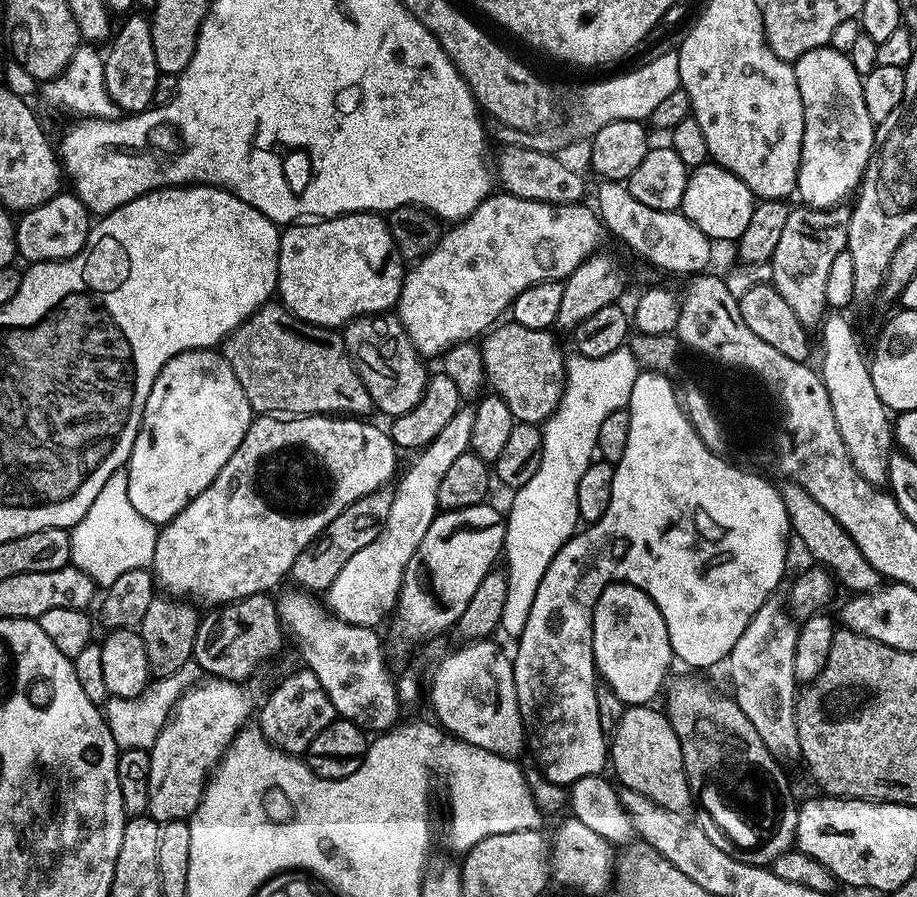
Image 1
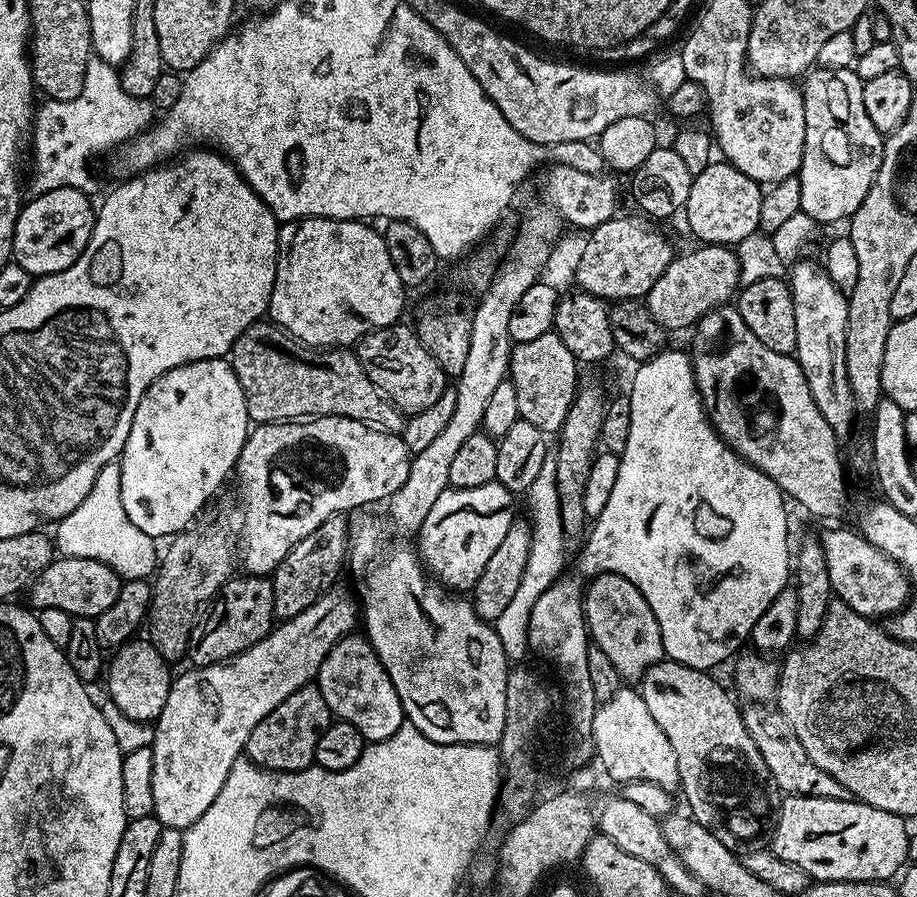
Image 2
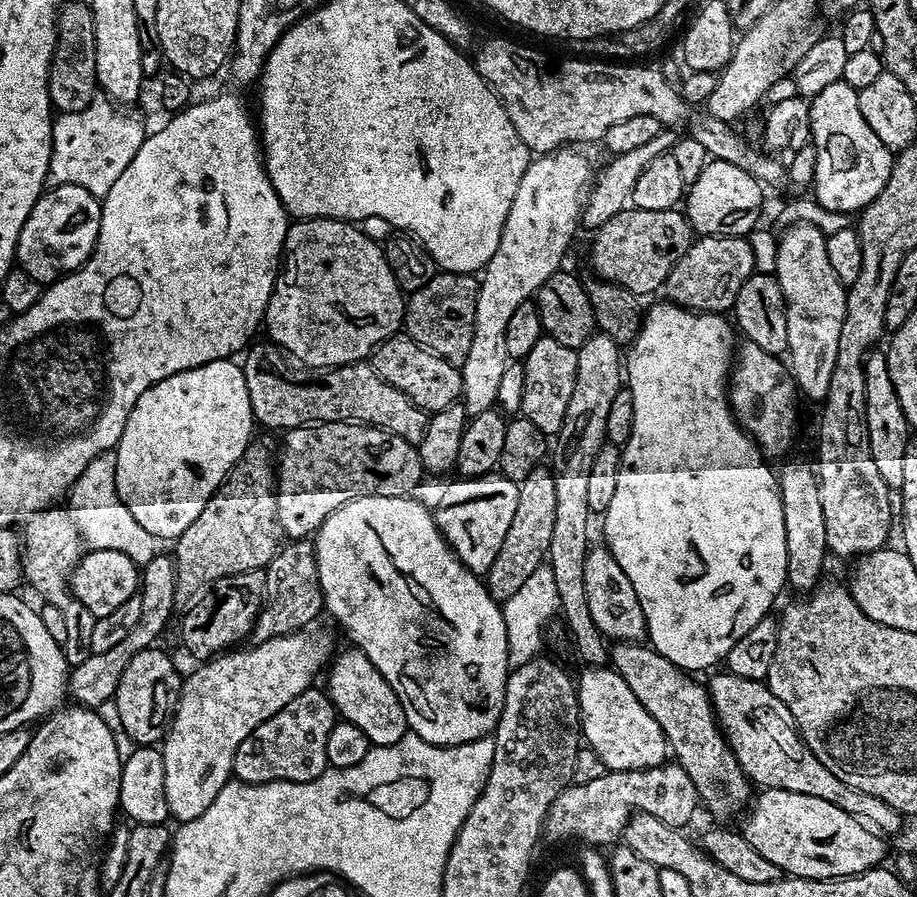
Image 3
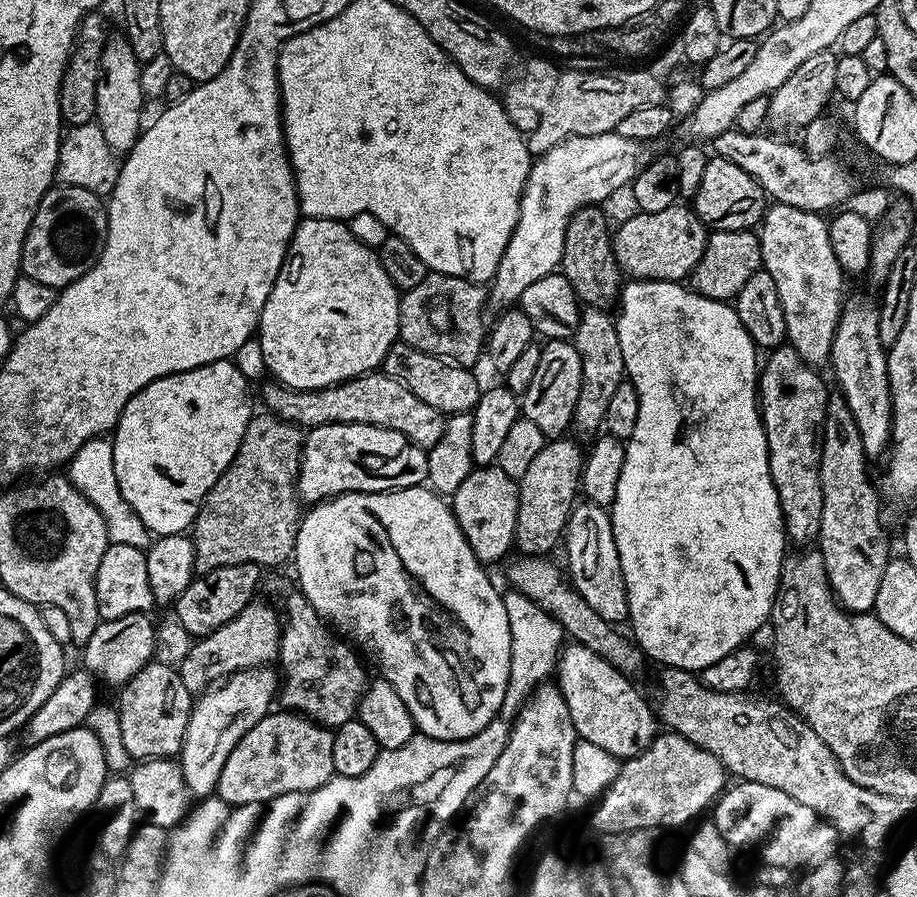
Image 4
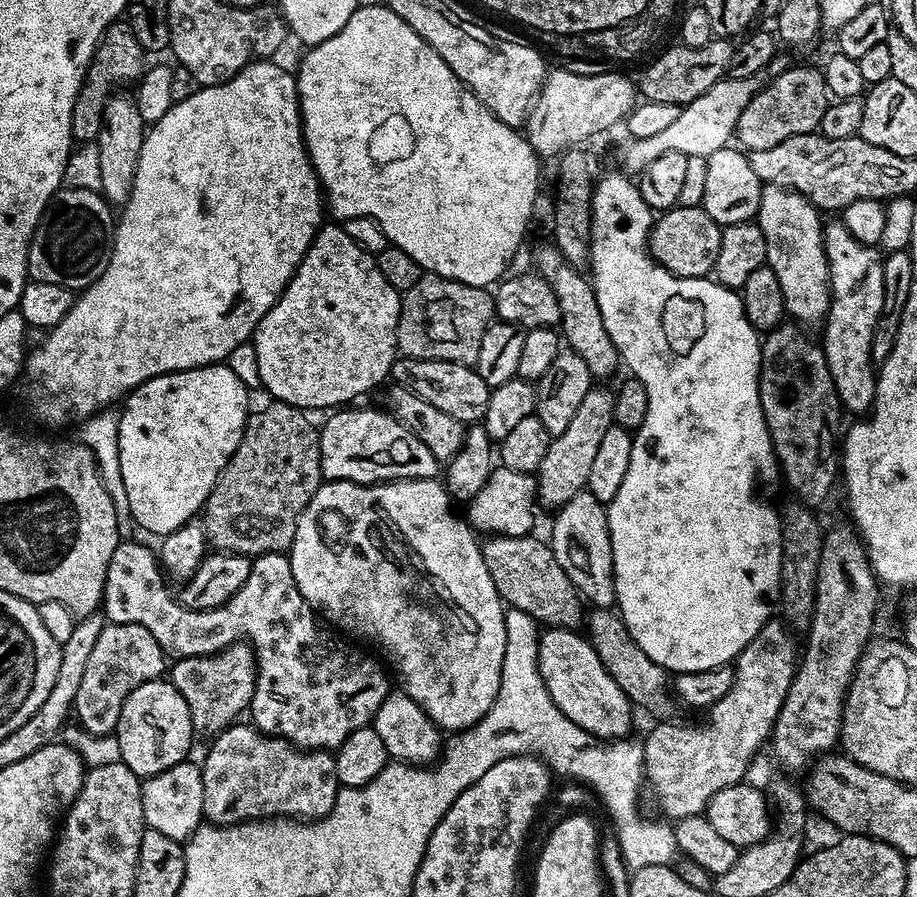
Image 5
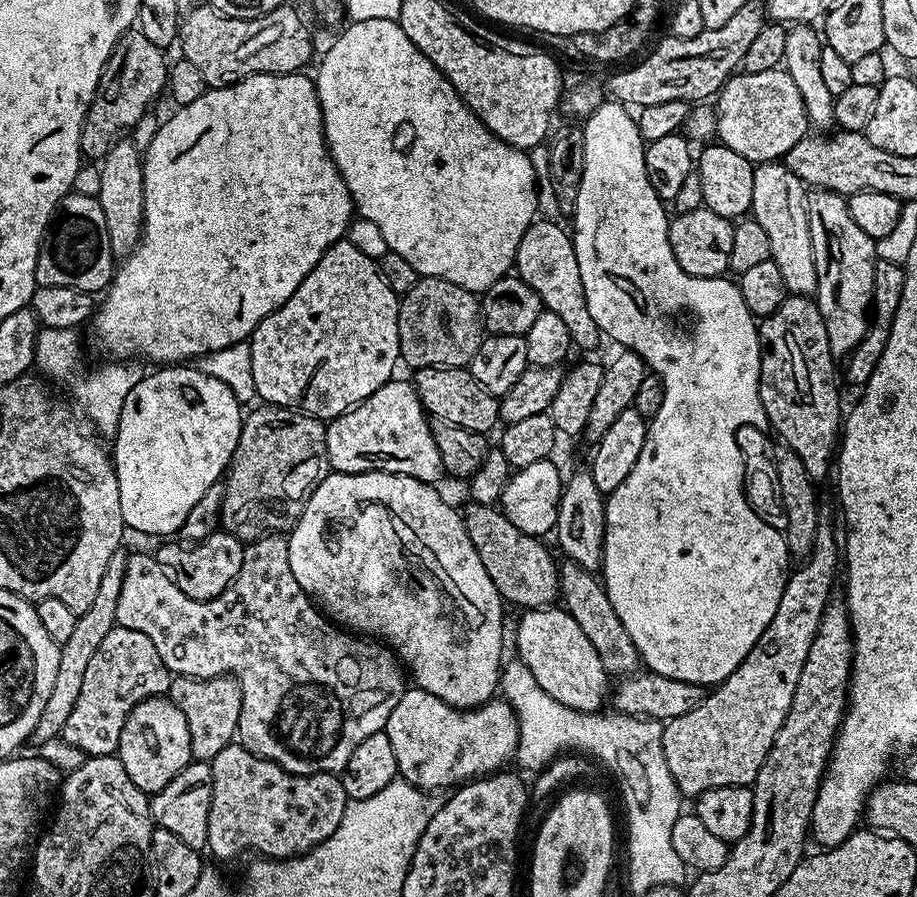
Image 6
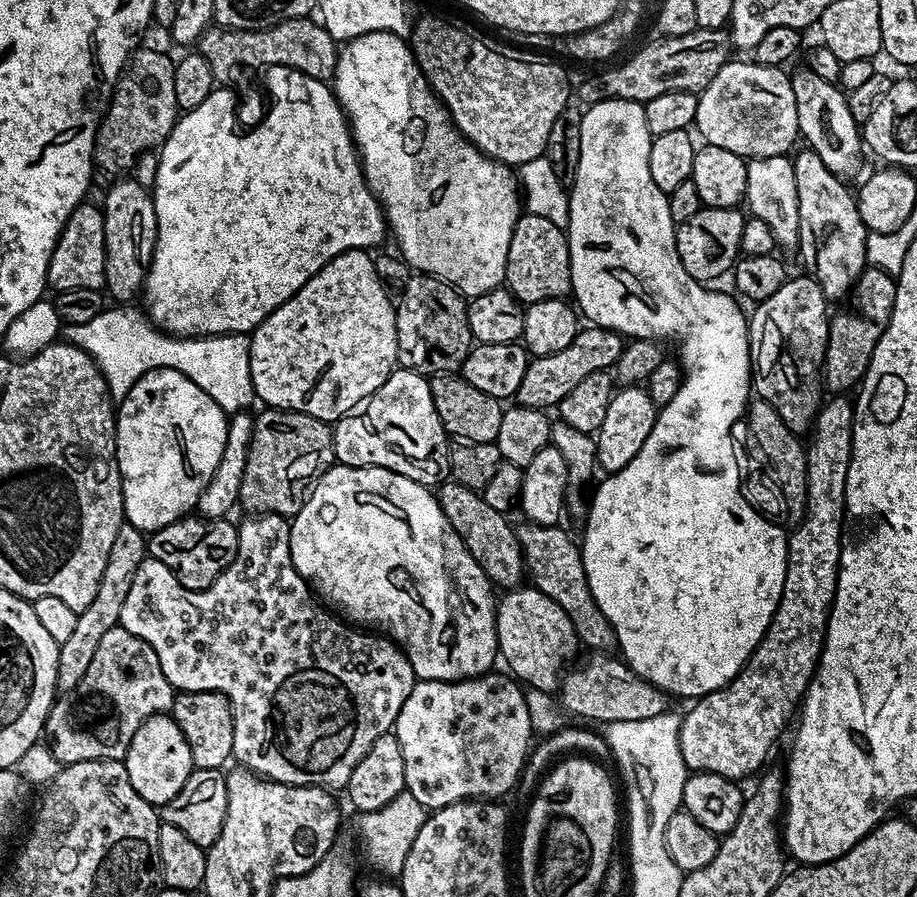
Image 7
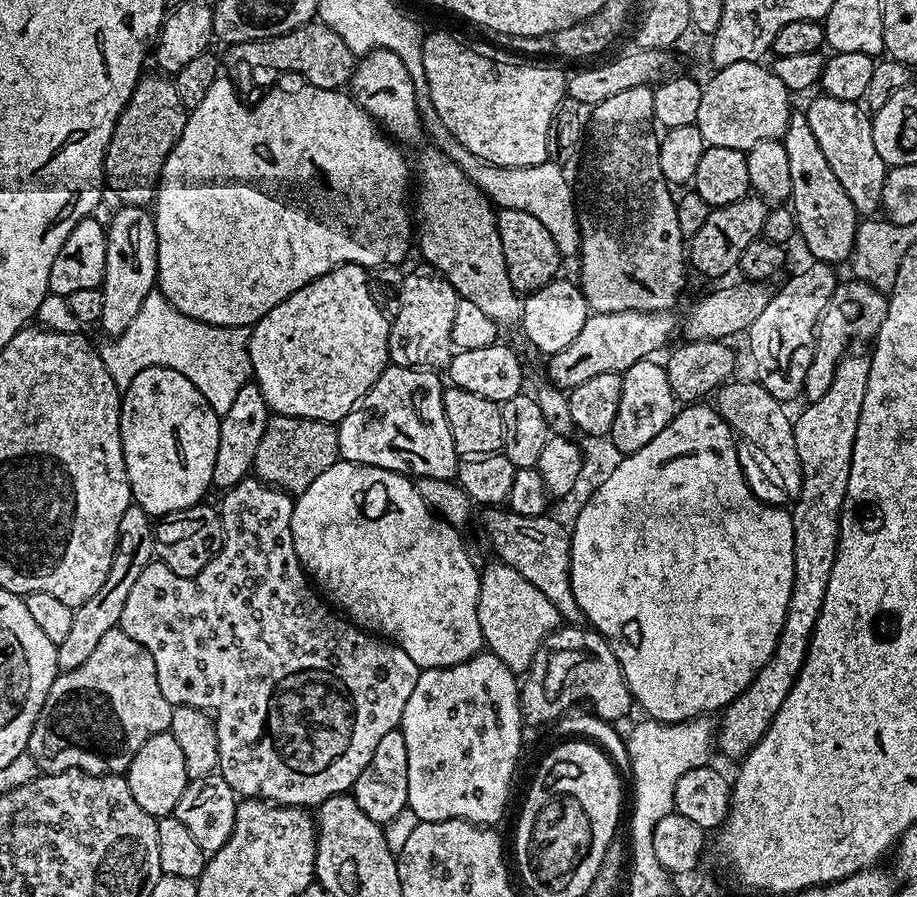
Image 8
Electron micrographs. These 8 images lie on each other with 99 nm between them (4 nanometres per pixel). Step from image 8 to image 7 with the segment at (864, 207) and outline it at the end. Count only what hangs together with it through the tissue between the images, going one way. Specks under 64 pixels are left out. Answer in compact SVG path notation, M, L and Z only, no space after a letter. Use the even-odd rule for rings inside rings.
M804 70L791 77L794 102L798 106L798 126L800 136L807 147L831 172L841 178L859 177L860 148L862 152L862 128L854 118L848 105L848 96L833 81L818 78L811 70Z

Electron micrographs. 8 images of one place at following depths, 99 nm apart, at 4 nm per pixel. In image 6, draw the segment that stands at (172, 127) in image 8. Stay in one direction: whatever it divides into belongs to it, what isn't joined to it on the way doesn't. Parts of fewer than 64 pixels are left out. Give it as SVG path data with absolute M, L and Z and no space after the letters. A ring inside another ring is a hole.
M133 26L118 38L118 42L112 48L110 58L102 70L102 78L98 82L96 97L90 102L86 118L82 122L82 134L80 135L80 154L92 162L103 160L110 150L110 146L125 135L127 128L132 128L148 112L148 107L155 102L168 86L169 61L166 59L165 49L154 46L146 34L142 34L139 27Z

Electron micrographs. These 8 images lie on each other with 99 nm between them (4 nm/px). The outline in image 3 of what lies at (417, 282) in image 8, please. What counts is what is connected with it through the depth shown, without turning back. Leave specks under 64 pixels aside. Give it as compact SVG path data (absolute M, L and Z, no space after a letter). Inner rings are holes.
M443 270L437 271L437 274L434 278L430 278L430 282L426 282L426 286L422 286L422 290L418 290L417 292L411 293L407 297L406 303L404 305L404 322L402 325L403 331L406 335L409 336L414 342L418 342L421 344L423 348L426 350L430 350L437 356L438 358L442 358L446 362L450 362L451 364L461 366L464 362L466 362L466 356L470 351L470 342L473 341L474 335L474 320L475 320L475 299L478 298L480 281L477 279L475 275L466 273L466 272L445 272Z

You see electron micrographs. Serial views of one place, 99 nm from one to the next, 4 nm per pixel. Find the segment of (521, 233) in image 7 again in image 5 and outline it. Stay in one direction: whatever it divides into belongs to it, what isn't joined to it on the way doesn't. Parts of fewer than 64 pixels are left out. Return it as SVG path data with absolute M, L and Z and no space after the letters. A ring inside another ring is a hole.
M555 246L537 250L534 268L550 284L550 290L554 290L554 298L558 298L558 328L570 351L578 354L578 358L582 358L582 362L590 366L590 374L594 378L608 376L616 367L619 369L622 361L614 342L610 342L610 333L602 323L602 310L598 310L598 298L592 289L591 279L572 266Z

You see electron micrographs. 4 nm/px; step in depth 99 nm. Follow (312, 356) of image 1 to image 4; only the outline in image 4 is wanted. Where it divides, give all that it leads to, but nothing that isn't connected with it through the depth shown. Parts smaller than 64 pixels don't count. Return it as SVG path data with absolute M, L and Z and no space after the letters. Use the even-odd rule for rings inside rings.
M380 370L367 372L365 376L317 392L299 392L279 382L271 383L260 392L268 407L265 409L271 415L281 416L291 424L305 429L316 428L319 424L373 424L379 428L394 430L425 450L432 448L434 442L442 438L445 413L434 410L434 406L422 402L414 394L410 394L406 386L394 382L394 378L384 375Z

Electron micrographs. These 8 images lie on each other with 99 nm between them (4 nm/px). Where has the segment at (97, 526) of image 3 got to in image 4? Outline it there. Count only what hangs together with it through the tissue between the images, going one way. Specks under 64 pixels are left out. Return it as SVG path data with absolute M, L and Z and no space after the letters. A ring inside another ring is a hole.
M96 436L90 442L82 445L78 454L74 454L74 458L67 465L66 475L73 486L96 507L98 514L102 514L111 543L147 549L154 536L148 531L142 518L138 518L138 514L132 509L130 502L126 502L126 498L122 498L122 490L118 490L118 478L114 474L114 450L111 439Z

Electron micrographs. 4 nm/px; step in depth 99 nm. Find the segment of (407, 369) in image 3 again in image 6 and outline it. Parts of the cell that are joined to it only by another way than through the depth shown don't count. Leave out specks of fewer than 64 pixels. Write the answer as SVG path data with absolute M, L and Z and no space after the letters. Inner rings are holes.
M467 367L463 368L417 368L410 383L416 387L418 398L424 411L432 420L454 422L454 426L462 426L462 430L491 433L495 424L501 423L500 401L477 382Z

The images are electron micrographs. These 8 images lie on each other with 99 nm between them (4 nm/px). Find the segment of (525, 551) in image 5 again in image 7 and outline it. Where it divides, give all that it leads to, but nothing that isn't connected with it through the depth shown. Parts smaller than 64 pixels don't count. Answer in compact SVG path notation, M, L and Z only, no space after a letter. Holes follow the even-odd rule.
M451 478L439 485L436 500L442 506L442 514L446 514L458 538L462 538L474 562L482 566L489 581L497 589L511 590L523 581L520 579L525 579L526 565L516 537L516 528L508 521L509 517L505 513L493 510L477 489L462 486L457 480Z

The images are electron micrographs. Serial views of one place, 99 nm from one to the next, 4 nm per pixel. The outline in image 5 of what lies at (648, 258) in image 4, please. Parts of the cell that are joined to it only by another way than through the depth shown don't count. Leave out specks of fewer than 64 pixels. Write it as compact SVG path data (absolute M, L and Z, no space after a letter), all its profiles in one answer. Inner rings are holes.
M674 207L661 211L655 217L652 232L648 235L648 252L663 268L670 270L675 276L682 278L707 277L715 269L718 262L718 250L722 246L722 228L704 212L703 207L682 208Z

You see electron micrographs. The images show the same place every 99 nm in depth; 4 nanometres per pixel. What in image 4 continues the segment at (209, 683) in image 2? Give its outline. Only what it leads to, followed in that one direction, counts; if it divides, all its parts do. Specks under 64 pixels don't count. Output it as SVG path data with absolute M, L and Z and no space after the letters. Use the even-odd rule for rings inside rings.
M265 666L236 672L195 697L178 753L182 778L186 778L186 786L193 797L207 798L215 793L218 774L222 772L226 758L230 758L230 750L234 750L242 737L258 726L263 716L273 711L277 696L277 669Z

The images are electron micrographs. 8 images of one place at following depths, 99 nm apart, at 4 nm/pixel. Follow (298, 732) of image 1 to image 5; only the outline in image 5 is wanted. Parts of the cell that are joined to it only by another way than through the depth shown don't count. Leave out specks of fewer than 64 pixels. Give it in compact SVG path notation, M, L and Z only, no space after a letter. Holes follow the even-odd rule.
M248 722L230 725L211 744L212 749L205 754L200 769L204 820L207 823L244 824L247 820L265 818L295 818L307 822L321 820L336 805L336 793L342 785L338 778L336 758L331 751L297 748L279 736L268 736Z

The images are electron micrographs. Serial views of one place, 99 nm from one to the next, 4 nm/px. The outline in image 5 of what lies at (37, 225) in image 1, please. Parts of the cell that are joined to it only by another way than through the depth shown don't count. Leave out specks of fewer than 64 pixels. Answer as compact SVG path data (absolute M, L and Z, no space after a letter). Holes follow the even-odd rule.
M61 187L52 197L48 209L42 214L40 225L28 244L28 274L38 282L50 282L73 290L89 288L98 278L102 278L104 265L110 262L112 240L116 237L116 220L113 205L109 204L99 192Z

